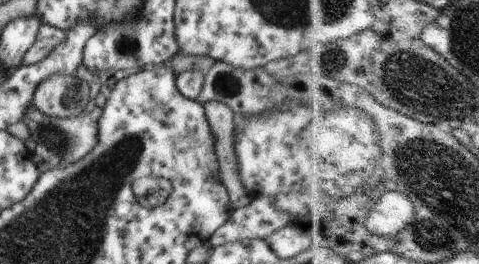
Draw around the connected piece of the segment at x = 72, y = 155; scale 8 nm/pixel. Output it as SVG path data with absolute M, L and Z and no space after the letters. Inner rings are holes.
M29 106L22 121L30 129L30 137L36 143L31 156L40 173L47 171L48 168L56 168L67 165L69 162L76 162L88 154L96 142L97 120L100 119L101 112L101 109L96 108L87 116L56 118L41 113L34 106Z

